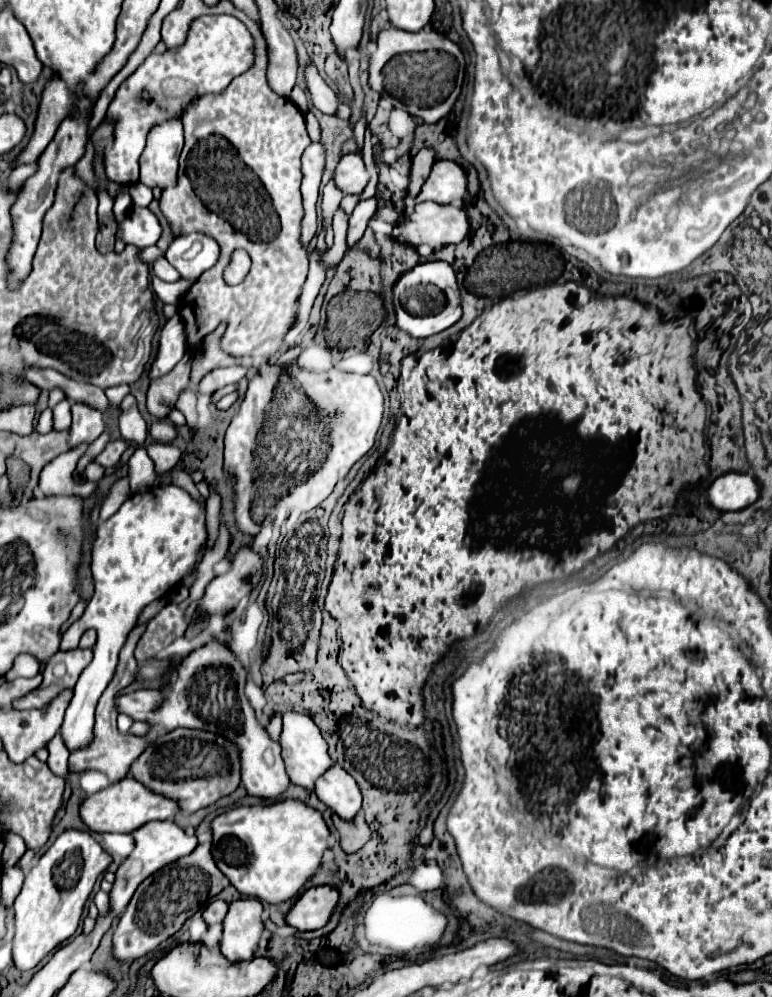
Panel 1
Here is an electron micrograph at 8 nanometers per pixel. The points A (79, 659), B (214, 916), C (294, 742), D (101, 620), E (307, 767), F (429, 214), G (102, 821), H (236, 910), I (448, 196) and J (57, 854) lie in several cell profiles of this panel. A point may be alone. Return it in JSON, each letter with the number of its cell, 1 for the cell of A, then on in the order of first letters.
{"A":1,"B":2,"C":3,"D":4,"E":3,"F":5,"G":6,"H":7,"I":8,"J":9}

